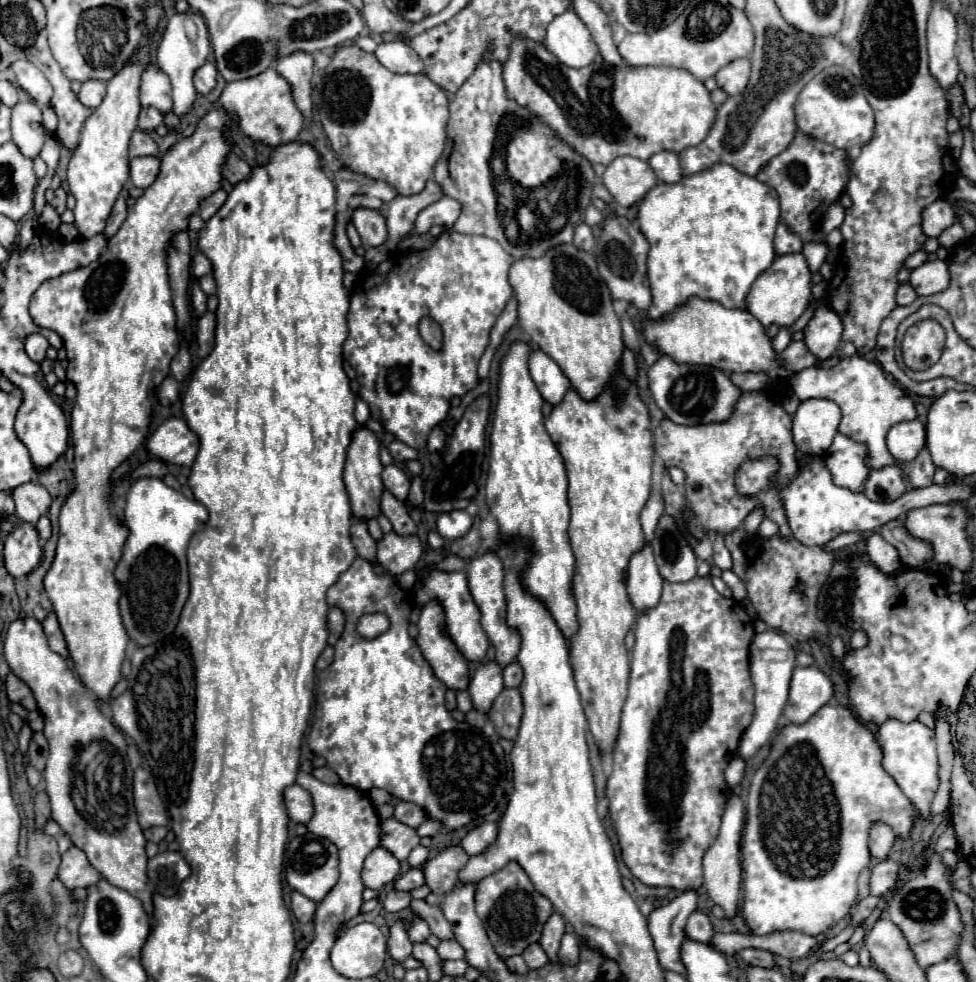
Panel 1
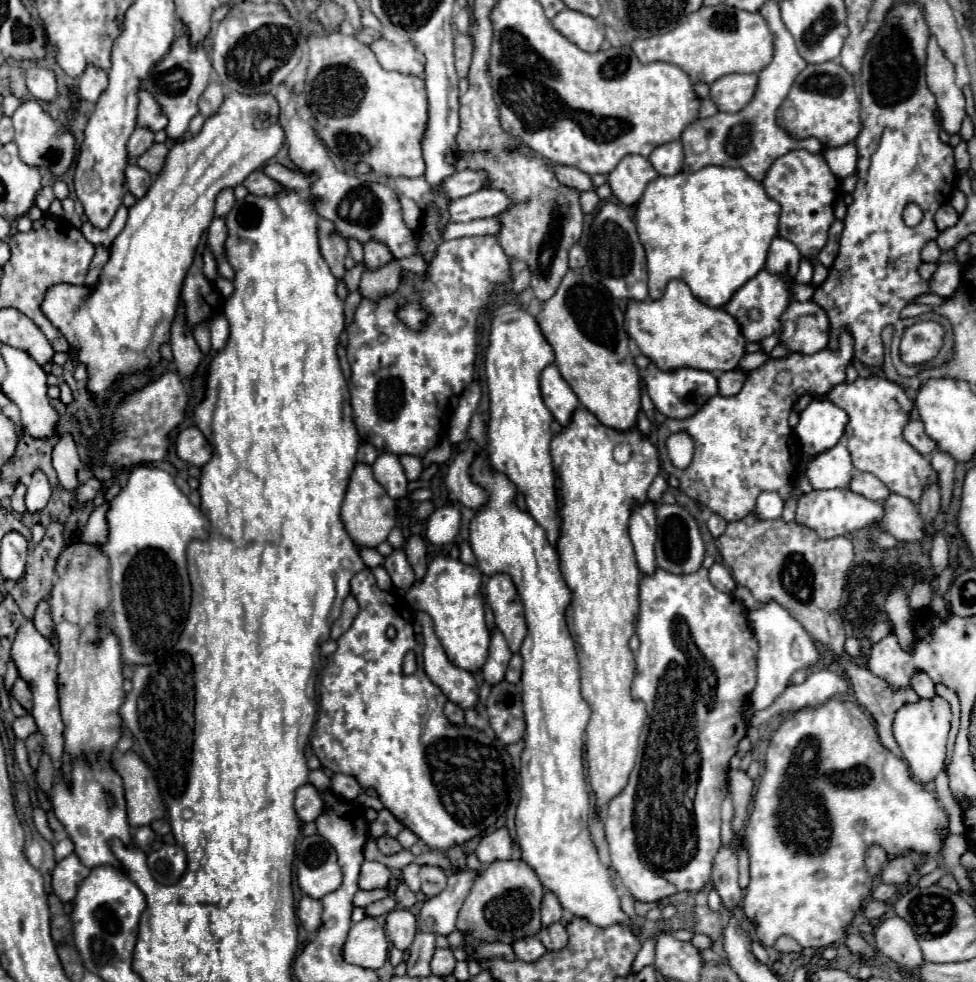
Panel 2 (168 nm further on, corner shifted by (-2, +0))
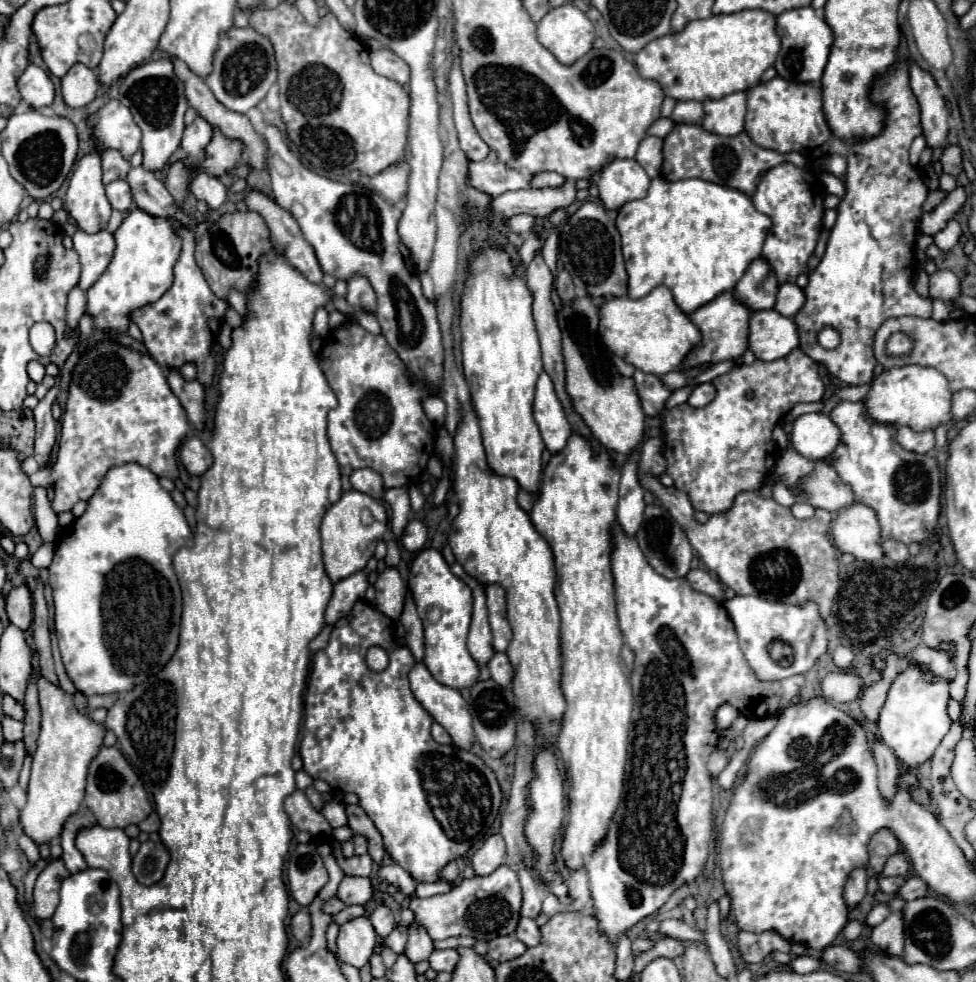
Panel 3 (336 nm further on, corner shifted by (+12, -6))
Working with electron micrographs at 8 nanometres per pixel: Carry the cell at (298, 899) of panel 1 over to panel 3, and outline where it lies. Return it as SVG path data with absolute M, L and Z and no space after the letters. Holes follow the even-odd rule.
M306 909L298 911L290 921L290 931L298 941L306 941L310 937L310 913Z

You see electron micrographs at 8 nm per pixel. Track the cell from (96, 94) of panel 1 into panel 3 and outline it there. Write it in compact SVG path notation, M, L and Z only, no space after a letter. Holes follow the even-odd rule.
M76 63L62 77L62 97L70 107L84 107L94 101L98 91L98 79L92 69L82 63Z

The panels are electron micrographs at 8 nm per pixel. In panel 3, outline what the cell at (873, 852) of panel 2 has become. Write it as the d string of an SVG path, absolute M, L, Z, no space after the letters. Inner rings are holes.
M856 867L852 869L846 887L844 887L844 899L848 903L848 907L858 905L864 895L866 895L866 881L868 881L868 871L864 867Z

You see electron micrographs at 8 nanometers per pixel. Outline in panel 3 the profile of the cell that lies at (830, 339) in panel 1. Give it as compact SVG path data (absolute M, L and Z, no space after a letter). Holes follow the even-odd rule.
M776 309L754 311L750 317L750 351L762 361L786 357L798 347L798 327Z

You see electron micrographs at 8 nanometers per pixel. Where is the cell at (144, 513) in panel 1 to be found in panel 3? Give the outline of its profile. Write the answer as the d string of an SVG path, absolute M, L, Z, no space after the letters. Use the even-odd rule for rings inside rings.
M136 463L112 467L100 489L88 501L88 509L78 517L70 533L62 535L50 565L50 585L56 609L56 635L64 669L78 691L86 697L102 693L130 691L158 673L178 647L182 597L172 569L174 553L194 540L182 509L158 483L158 477Z

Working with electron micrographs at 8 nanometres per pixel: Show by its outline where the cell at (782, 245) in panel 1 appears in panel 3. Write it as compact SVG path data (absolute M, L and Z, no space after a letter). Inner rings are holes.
M758 257L750 263L744 277L734 287L734 295L754 311L772 309L776 303L778 287L780 283L774 275L774 269L766 263L766 259Z

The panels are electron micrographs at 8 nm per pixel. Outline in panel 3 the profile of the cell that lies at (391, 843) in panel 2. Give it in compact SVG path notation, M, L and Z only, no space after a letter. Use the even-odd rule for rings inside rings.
M332 841L332 849L334 849L334 855L338 859L338 865L344 869L346 875L368 877L372 873L372 857L368 853L366 855L354 855L352 859L344 859L338 841Z

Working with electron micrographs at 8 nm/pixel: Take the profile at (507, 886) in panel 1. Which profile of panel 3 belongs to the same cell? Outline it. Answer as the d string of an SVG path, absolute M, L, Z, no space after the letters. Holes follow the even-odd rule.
M502 865L490 875L476 875L472 879L462 879L452 885L448 893L434 897L412 897L410 909L414 911L414 923L428 929L434 941L468 935L478 941L492 941L502 935L512 935L518 927L522 905L522 889L518 881L518 873L510 867Z

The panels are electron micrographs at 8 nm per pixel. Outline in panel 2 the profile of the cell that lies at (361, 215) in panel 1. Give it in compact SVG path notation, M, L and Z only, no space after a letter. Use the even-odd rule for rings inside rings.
M370 241L368 245L364 245L364 267L366 269L380 269L384 265L388 265L392 261L392 255L388 253L388 249L384 249L384 245Z

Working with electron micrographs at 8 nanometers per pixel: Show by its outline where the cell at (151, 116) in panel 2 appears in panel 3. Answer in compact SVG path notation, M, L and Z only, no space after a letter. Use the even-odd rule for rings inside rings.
M118 99L108 101L94 117L90 117L94 127L94 143L102 149L118 149L126 159L130 159L142 139L142 129L134 123L134 117L126 105Z

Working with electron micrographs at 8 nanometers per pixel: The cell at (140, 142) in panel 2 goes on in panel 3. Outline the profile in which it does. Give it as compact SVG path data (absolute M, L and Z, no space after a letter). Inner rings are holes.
M108 149L102 153L102 169L104 169L104 183L110 183L114 179L126 179L128 171L130 171L130 161L122 157L120 151Z

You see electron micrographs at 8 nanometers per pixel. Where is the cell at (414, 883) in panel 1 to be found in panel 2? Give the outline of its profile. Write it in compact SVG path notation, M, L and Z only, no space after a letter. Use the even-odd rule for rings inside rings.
M372 889L372 891L358 891L358 893L354 895L352 903L354 903L356 907L366 907L366 905L370 905L370 903L374 903L374 901L378 901L378 899L382 899L382 897L386 897L386 895L388 895L388 891L386 891L386 889Z

